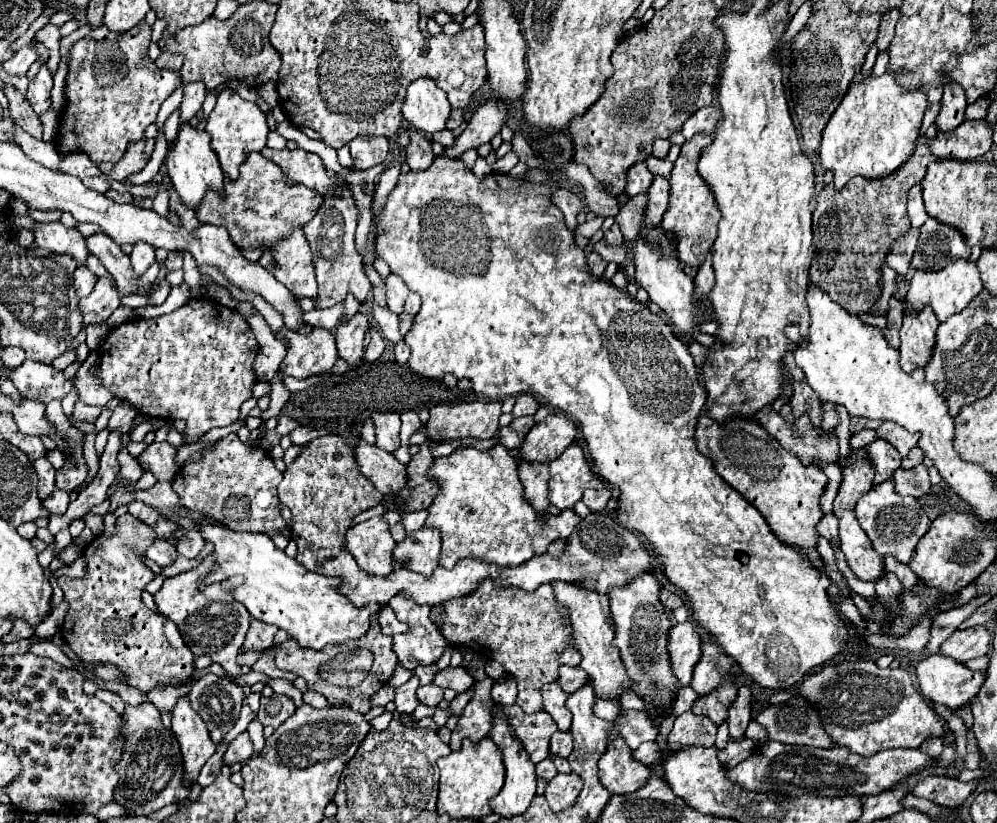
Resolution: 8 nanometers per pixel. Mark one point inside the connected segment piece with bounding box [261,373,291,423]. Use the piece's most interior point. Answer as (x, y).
(279, 395)

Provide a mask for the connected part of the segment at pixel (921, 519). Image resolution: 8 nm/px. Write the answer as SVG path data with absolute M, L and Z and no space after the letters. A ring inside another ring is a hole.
M883 481L879 485L875 485L869 493L865 493L859 501L857 501L857 519L863 527L863 531L867 533L867 537L873 543L873 549L885 557L891 555L895 557L899 563L909 563L915 551L915 545L919 543L919 539L927 533L931 521L925 515L923 507L919 505L917 499L913 497L901 497L895 491L895 483L893 481Z

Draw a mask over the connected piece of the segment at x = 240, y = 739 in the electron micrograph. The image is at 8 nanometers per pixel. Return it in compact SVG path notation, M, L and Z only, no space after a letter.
M245 731L245 733L239 733L239 735L231 741L231 745L229 745L223 761L225 761L227 765L237 763L237 761L239 761L239 763L245 763L245 761L251 759L251 755L253 755L253 743L251 743L251 739L249 739L249 733Z

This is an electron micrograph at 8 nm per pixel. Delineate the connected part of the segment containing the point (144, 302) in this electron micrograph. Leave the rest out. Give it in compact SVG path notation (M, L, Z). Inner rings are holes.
M129 295L121 298L121 304L132 309L145 307L149 304L149 296Z

